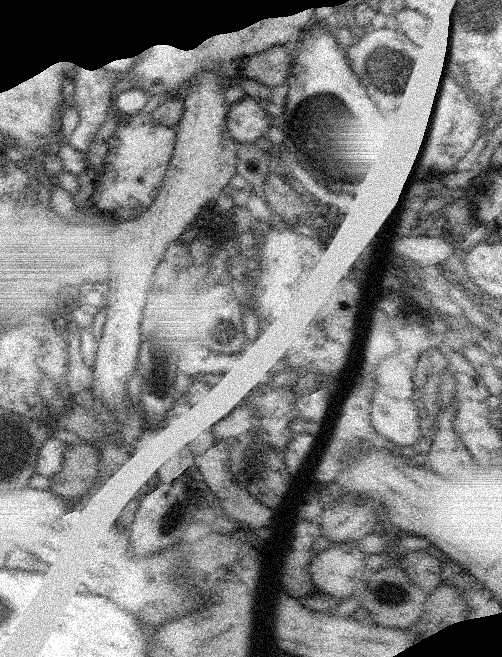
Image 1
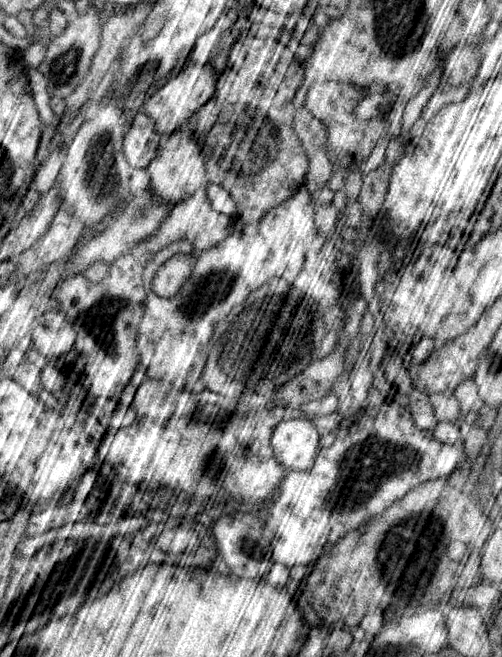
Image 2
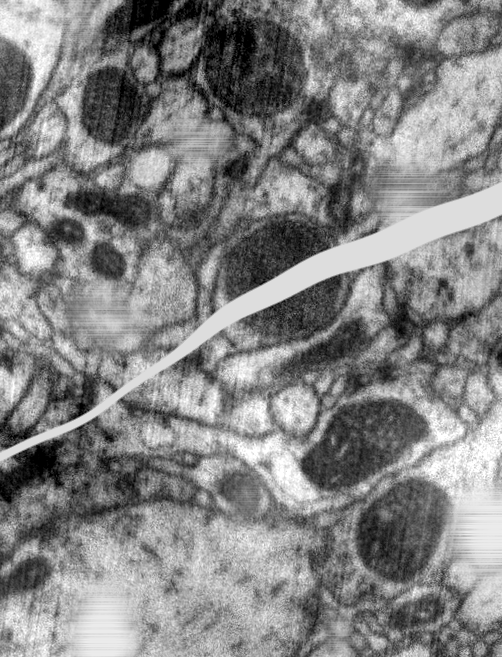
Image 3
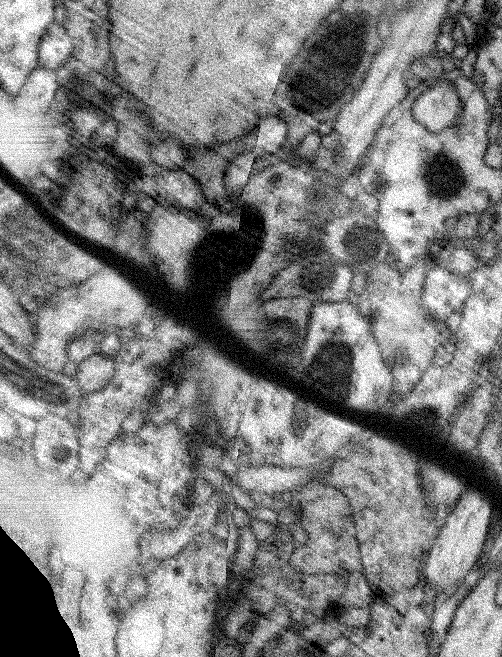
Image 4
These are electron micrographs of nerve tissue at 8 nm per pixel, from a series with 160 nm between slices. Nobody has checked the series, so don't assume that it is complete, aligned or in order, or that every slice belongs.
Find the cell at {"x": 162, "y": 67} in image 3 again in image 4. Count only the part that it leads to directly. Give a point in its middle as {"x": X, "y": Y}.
{"x": 457, "y": 544}

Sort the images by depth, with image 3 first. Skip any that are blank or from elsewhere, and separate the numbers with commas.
3, 2, 4, 1

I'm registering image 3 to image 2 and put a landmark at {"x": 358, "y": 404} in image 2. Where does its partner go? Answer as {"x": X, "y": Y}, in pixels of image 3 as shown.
{"x": 367, "y": 367}

